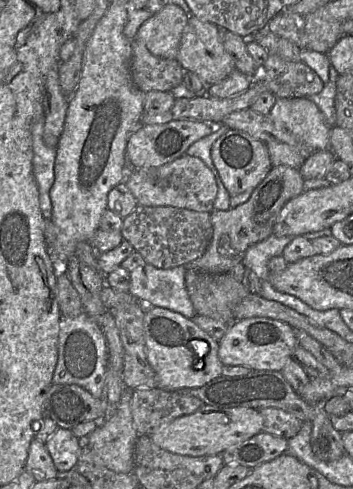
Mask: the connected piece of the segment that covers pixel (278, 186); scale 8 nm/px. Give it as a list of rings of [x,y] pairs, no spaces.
[[[285,165],[272,167],[262,182],[252,190],[247,202],[226,211],[213,210],[210,213],[213,227],[212,239],[205,253],[185,265],[208,273],[226,273],[240,263],[247,249],[272,234],[274,224],[283,206],[291,199],[302,194],[305,179],[298,168]]]

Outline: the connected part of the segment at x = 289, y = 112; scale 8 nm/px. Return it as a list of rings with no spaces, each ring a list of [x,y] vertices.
[[[308,97],[277,98],[269,116],[313,151],[329,149],[330,127]]]

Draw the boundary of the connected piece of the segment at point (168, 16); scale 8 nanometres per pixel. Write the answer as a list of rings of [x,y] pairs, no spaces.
[[[166,3],[138,29],[136,38],[155,56],[174,59],[189,15],[179,6]]]

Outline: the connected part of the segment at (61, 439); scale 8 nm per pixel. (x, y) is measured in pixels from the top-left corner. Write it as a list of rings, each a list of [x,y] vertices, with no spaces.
[[[59,428],[47,440],[45,446],[58,471],[68,472],[75,469],[82,448],[81,440],[71,429]]]

